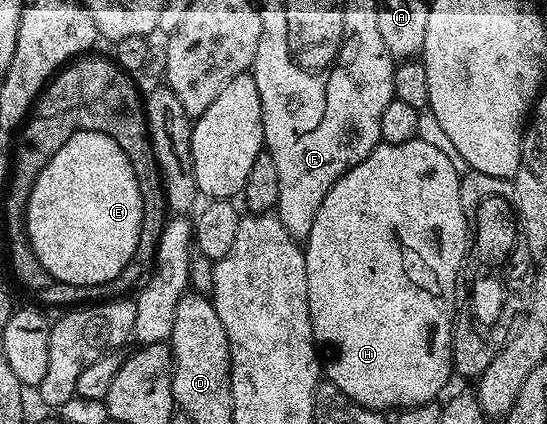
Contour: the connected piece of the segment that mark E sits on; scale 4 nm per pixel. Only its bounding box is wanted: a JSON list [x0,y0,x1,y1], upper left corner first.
[24,130,142,288]

